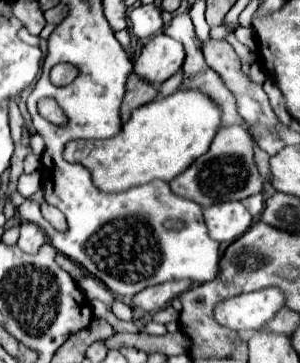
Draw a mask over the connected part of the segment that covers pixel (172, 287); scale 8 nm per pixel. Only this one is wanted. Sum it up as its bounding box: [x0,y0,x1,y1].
[133,279,191,313]

